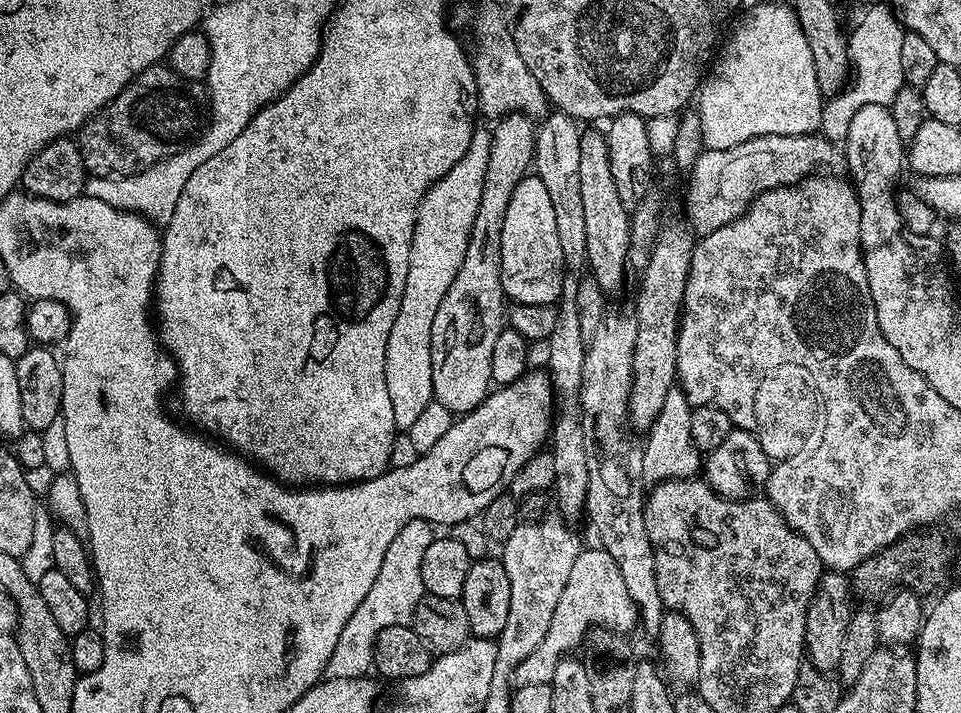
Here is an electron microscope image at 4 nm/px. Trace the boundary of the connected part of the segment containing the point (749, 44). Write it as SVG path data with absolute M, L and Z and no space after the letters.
M764 2L752 7L735 26L732 34L719 45L696 95L696 113L705 149L730 149L739 142L770 134L807 136L820 129L824 95L813 69L809 40L791 5Z

